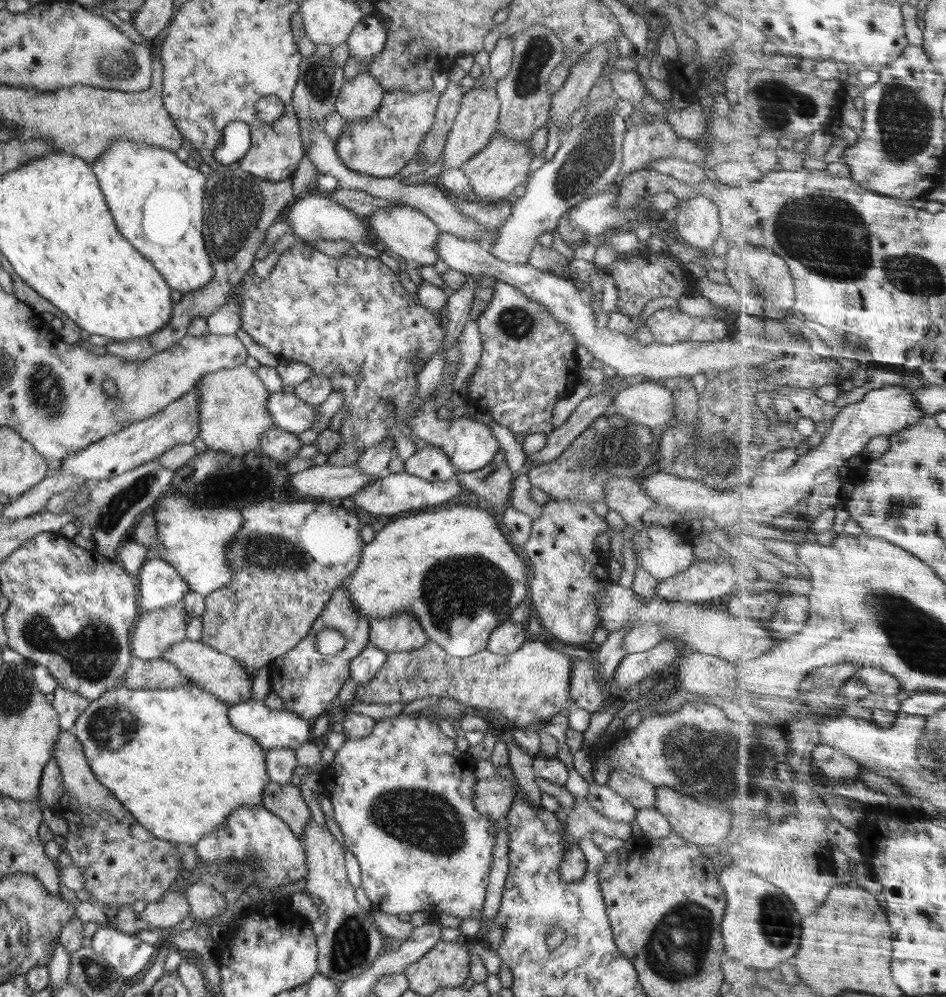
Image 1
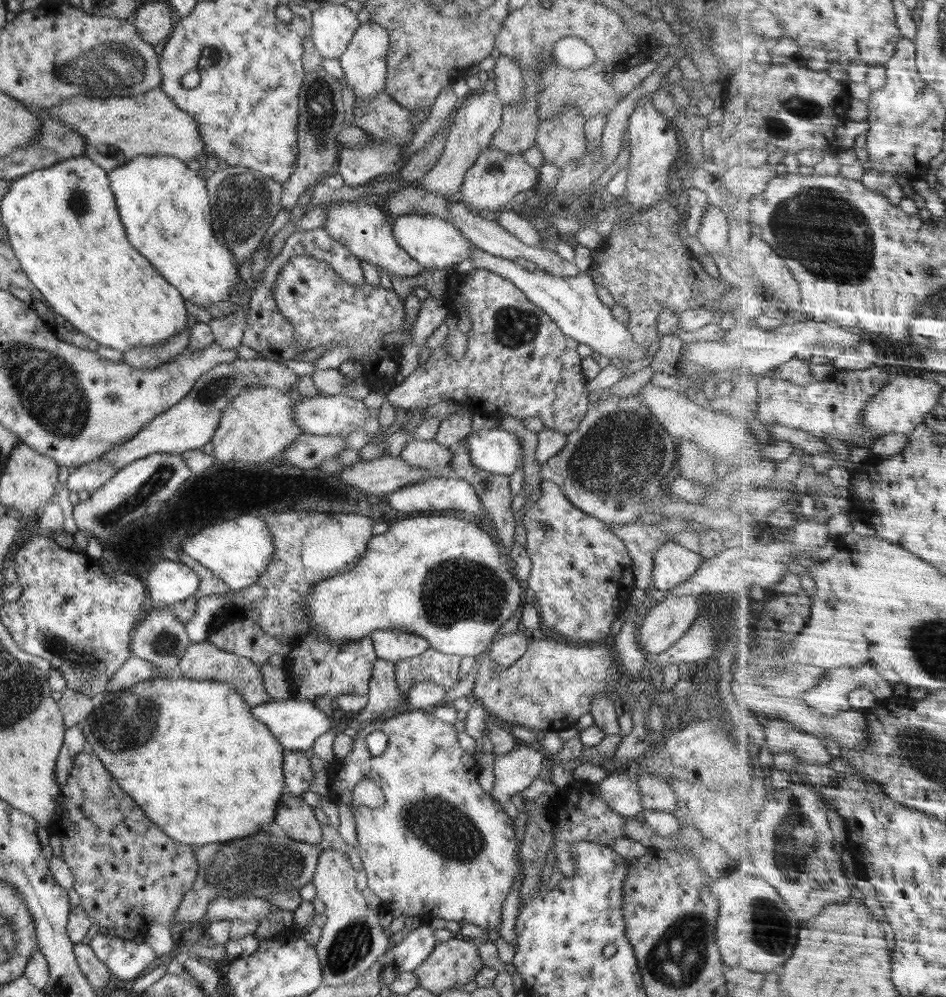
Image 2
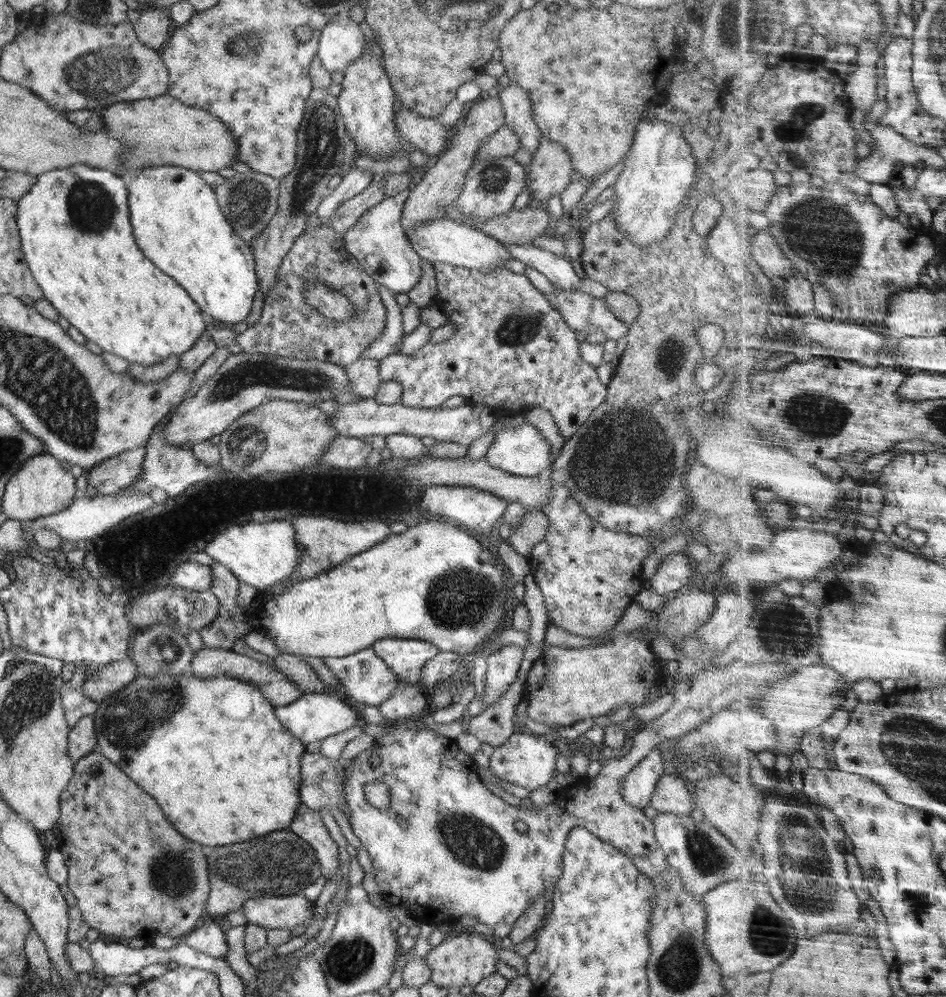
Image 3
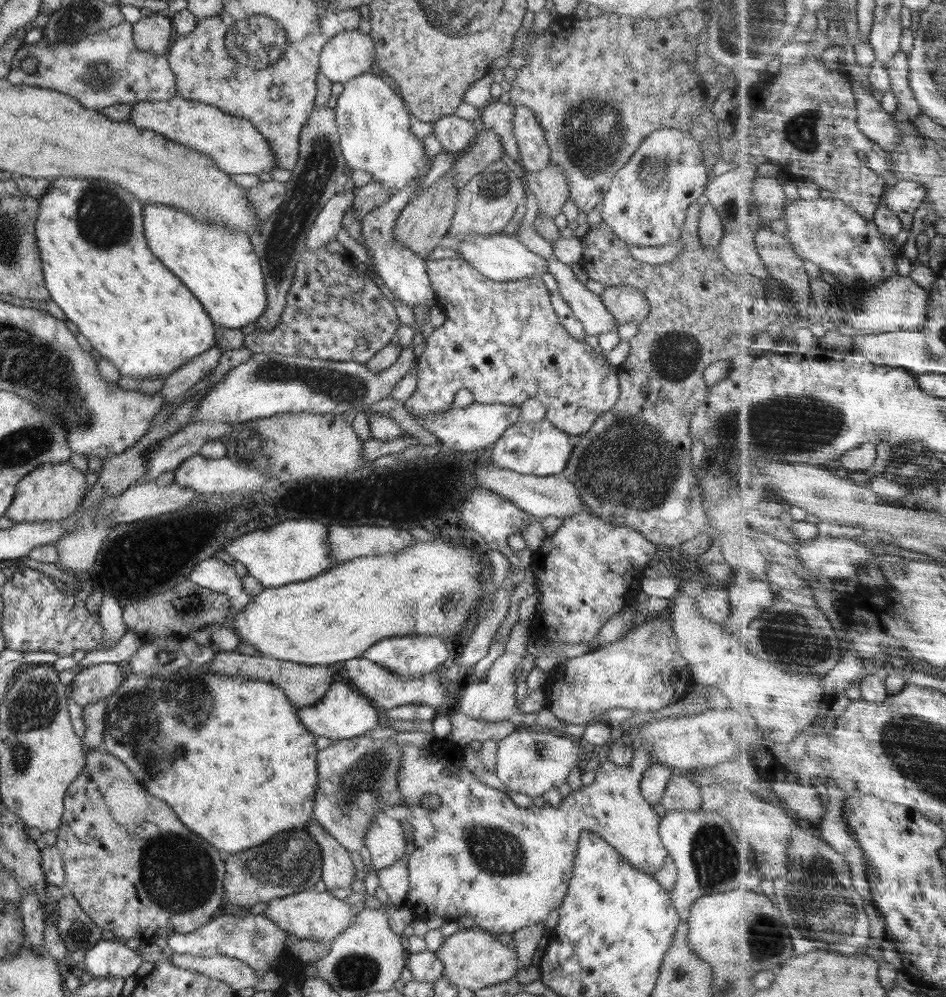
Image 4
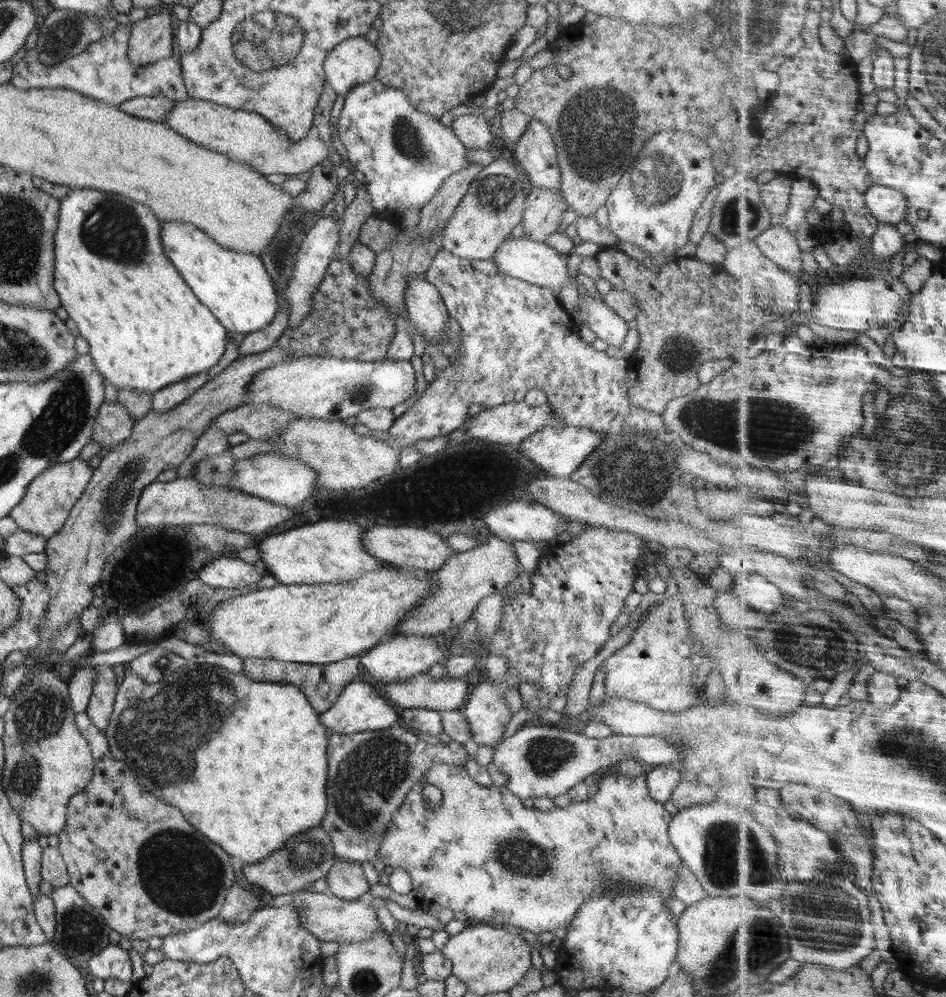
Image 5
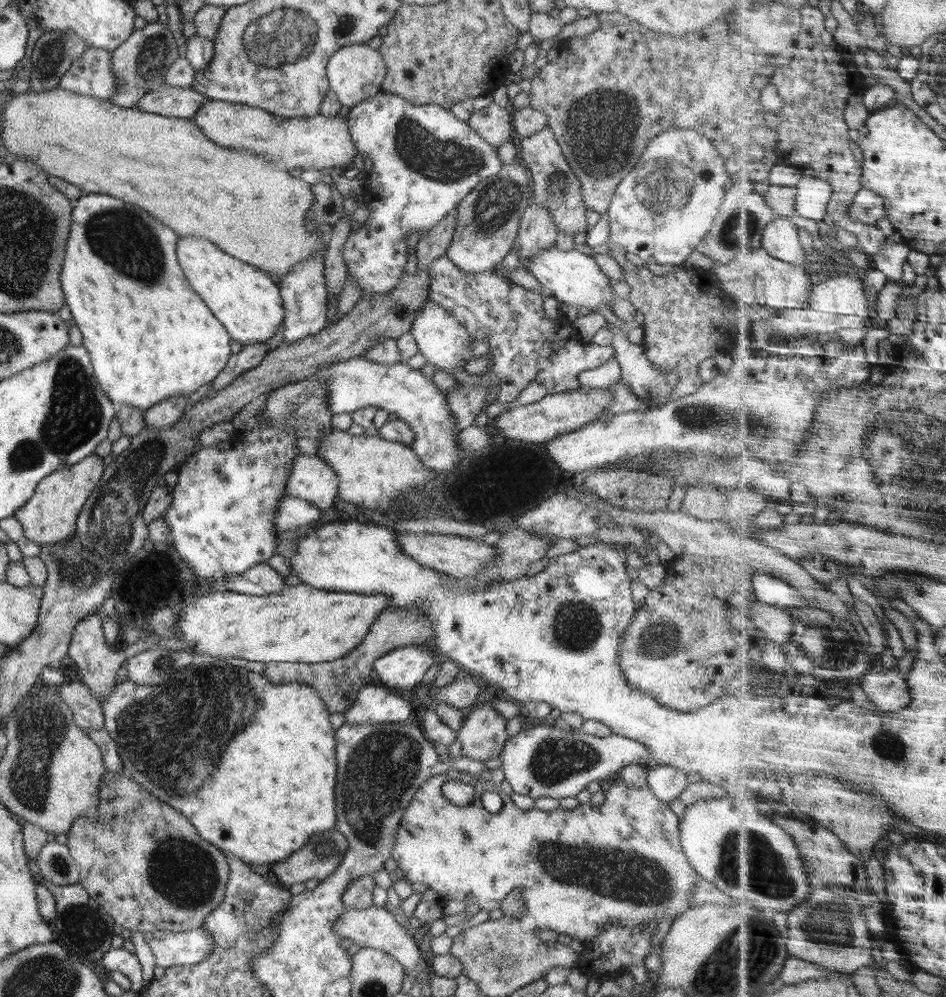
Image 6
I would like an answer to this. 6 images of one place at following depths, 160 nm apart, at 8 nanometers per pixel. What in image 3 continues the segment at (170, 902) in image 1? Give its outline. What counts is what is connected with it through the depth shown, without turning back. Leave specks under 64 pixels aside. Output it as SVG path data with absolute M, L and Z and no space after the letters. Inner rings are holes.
M288 829L276 830L252 838L248 842L240 844L228 844L228 846L218 846L218 848L208 848L203 846L204 855L208 861L208 878L210 883L210 892L206 899L206 914L211 917L226 915L228 912L236 911L248 899L257 899L260 897L283 897L290 893L301 894L310 884L314 884L316 878L321 875L321 863L319 862L314 849L300 839L294 832Z

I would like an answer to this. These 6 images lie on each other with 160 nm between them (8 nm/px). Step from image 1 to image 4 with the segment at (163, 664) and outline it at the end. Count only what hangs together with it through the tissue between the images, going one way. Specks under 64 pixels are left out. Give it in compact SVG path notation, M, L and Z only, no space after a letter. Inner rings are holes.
M106 661L83 668L74 678L71 699L83 707L112 695L124 680L124 674L118 664Z

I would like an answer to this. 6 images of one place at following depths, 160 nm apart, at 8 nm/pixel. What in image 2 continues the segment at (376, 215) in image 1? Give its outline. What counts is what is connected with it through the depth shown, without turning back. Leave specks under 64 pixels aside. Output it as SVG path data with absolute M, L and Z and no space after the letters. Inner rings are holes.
M403 214L392 220L393 235L400 248L403 248L408 256L419 262L426 270L442 269L453 266L469 258L469 254L478 249L462 236L462 233L447 219L434 214Z

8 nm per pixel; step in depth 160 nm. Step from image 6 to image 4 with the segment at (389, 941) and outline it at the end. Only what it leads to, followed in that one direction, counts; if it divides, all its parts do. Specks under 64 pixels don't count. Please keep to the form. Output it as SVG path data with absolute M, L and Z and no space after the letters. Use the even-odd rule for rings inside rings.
M328 890L324 892L304 891L268 901L263 914L278 927L299 939L312 939L329 943L345 928L352 924L356 914L343 900L334 897Z

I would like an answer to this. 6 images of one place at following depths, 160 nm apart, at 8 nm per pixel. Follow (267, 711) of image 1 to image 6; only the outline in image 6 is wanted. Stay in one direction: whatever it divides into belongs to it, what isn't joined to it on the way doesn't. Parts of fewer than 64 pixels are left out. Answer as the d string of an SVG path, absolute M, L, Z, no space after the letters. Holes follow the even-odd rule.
M366 684L356 695L350 708L344 711L345 722L348 724L380 724L408 722L408 716L416 709L410 698L404 693L390 693L385 686Z

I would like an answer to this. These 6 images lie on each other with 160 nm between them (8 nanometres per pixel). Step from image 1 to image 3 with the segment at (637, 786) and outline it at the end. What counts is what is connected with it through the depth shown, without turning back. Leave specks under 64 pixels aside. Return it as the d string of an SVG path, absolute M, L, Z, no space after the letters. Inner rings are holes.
M670 771L658 780L649 806L658 813L690 815L697 803L697 800L693 799L691 788L686 779Z

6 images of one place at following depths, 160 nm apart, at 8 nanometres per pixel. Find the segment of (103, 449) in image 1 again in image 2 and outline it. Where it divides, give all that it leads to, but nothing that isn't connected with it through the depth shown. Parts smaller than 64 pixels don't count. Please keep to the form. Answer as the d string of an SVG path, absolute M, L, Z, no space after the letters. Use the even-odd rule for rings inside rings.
M240 358L235 359L232 363L224 363L214 368L210 371L203 374L200 377L196 384L192 387L189 393L178 404L174 404L171 408L160 413L158 416L155 416L148 424L144 426L132 440L118 445L109 451L106 451L101 458L105 460L108 464L113 464L116 468L124 468L128 466L131 462L135 460L146 458L151 454L156 454L156 452L165 452L165 453L181 453L190 449L202 449L206 443L209 443L212 440L212 436L216 433L216 428L220 426L220 417L221 412L224 409L227 409L228 404L233 398L236 398L236 395L240 394L241 390L244 390L246 387L257 387L258 385L268 385L272 388L277 388L282 392L285 390L293 390L298 379L302 377L296 376L294 372L291 372L282 364L282 362L274 362L272 360L248 360L244 361Z

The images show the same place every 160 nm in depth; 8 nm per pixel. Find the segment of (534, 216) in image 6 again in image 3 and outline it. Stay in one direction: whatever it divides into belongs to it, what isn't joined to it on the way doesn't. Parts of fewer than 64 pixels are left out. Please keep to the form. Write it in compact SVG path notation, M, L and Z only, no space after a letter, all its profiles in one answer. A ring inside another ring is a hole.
M542 136L527 168L528 189L531 196L546 201L553 194L561 194L571 183L571 156L557 142Z

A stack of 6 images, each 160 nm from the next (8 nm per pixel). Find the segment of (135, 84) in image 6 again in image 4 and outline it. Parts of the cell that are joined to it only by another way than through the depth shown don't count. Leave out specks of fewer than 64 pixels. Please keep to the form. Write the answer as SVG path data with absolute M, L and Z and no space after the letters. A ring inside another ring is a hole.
M167 12L142 16L133 24L133 41L136 48L155 55L166 56L170 40L172 40L172 26L171 15Z

